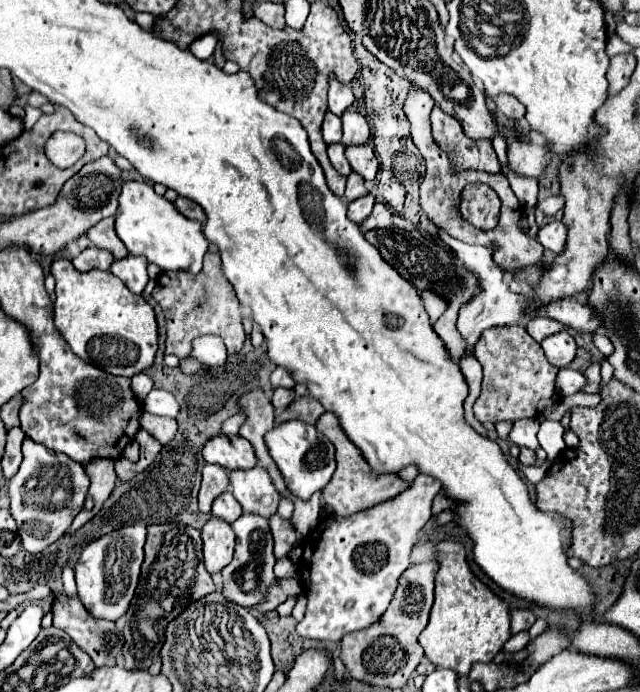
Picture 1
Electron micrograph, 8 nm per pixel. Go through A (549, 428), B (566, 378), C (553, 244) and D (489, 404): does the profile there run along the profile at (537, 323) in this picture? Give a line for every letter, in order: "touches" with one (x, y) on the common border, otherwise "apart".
A: apart
B: apart
C: apart
D: touches (529, 335)

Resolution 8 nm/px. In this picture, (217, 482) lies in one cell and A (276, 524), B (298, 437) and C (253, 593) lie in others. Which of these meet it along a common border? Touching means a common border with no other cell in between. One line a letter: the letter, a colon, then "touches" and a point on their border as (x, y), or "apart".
A: apart
B: apart
C: apart

